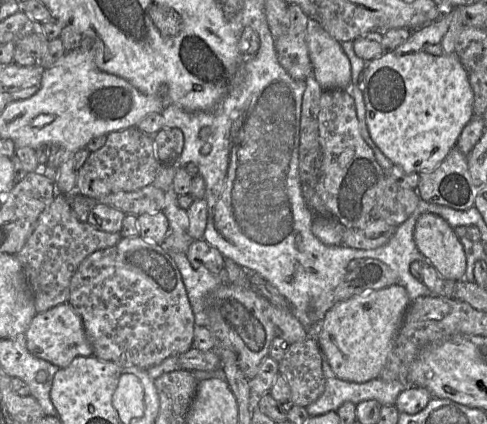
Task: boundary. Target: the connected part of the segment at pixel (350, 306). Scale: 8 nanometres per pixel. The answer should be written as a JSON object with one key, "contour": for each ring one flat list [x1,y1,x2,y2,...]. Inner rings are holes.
{"contour":[[393,284,341,301,326,312,319,325,317,344,338,379,365,383,379,377,410,302,405,288]]}

